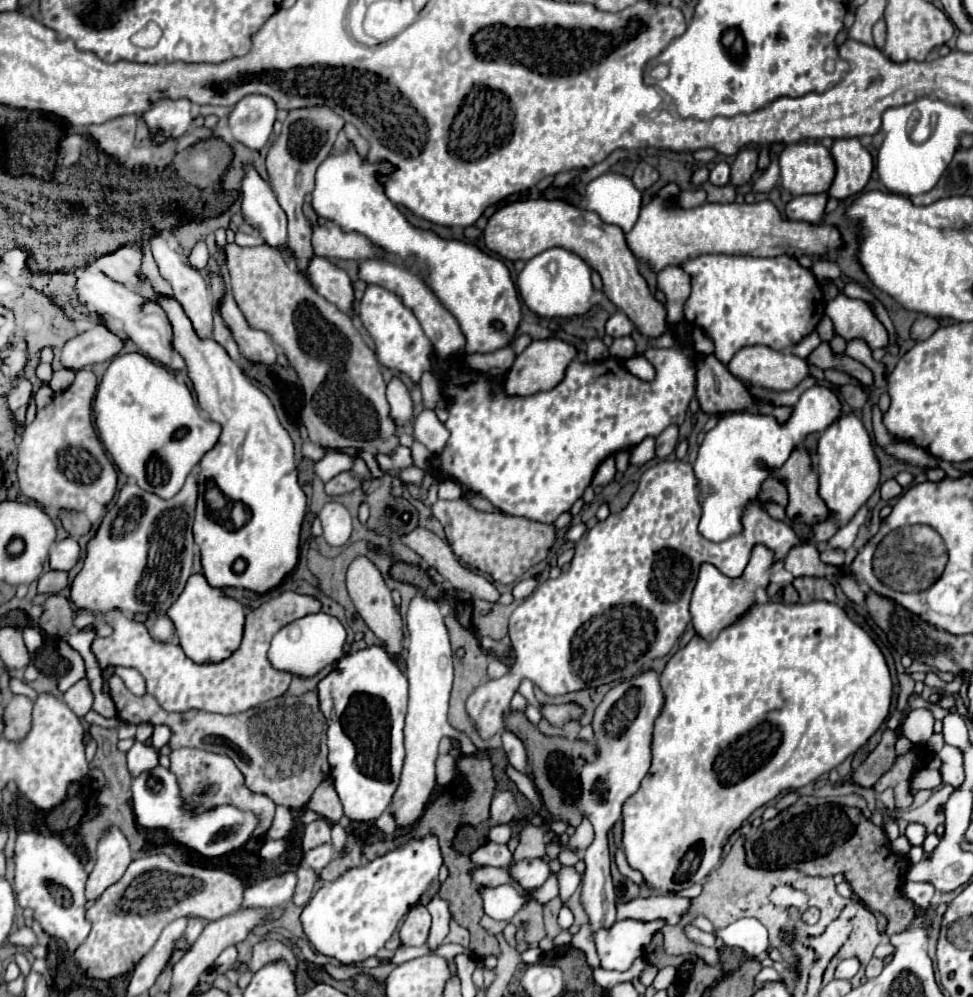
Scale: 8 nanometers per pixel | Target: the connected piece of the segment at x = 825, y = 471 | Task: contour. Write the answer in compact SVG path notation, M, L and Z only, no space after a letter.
M855 413L841 415L821 433L817 447L817 475L819 495L831 509L831 519L839 521L839 525L845 525L873 495L879 485L879 461L873 453L867 429Z

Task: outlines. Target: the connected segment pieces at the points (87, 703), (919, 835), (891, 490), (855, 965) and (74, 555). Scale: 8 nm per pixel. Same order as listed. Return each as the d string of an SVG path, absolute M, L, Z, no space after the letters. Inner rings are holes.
M81 679L79 683L75 683L69 691L65 691L63 701L73 709L77 717L85 717L87 711L93 707L93 693L89 689L89 681Z
M909 823L905 829L905 837L909 839L911 847L917 847L925 841L925 825L921 823Z
M885 481L883 485L881 485L881 499L885 499L885 501L891 501L891 499L895 499L895 497L899 497L903 493L903 487L897 483L897 481Z
M845 959L837 965L835 969L835 979L853 979L853 975L859 969L859 961L857 959Z
M67 537L67 539L53 545L51 555L49 555L49 565L51 565L51 569L71 571L73 565L79 561L79 555L81 555L79 543L75 539Z

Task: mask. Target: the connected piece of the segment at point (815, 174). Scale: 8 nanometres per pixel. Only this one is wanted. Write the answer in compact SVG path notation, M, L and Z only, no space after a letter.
M793 143L783 149L779 155L779 167L783 171L783 181L781 185L791 193L791 195L807 195L807 193L823 193L831 187L835 179L835 163L827 147L819 143Z

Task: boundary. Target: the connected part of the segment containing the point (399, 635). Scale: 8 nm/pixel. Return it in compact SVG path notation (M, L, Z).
M357 557L353 559L353 563L347 569L347 591L353 599L353 605L357 609L357 613L363 617L363 621L369 625L369 629L381 639L385 641L385 649L391 655L399 655L405 643L403 631L401 631L401 615L395 609L395 603L391 599L391 591L383 581L381 571L375 567L373 561L369 561L367 557Z

